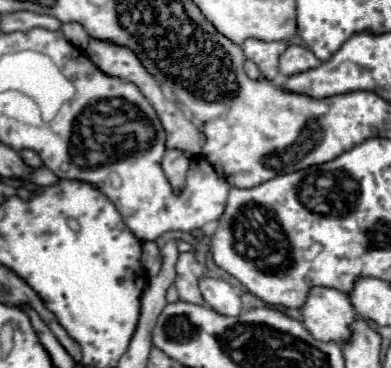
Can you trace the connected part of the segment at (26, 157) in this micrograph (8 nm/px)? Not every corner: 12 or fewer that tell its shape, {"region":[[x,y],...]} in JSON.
{"region":[[21,150],[25,166],[41,168],[43,160],[33,150]]}

